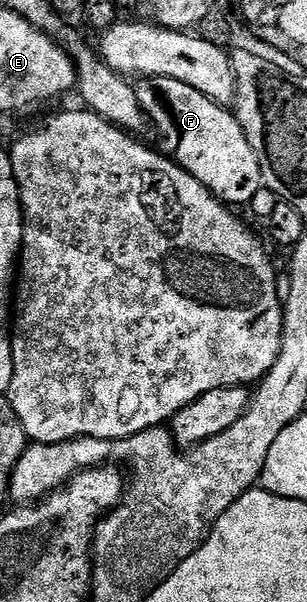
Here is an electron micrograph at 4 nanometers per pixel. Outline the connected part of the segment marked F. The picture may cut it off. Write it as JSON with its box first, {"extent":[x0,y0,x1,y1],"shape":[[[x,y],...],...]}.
{"extent":[136,79,264,205],"shape":[[[144,79],[141,84],[136,87],[136,96],[142,109],[148,115],[149,124],[153,128],[156,126],[156,131],[160,134],[161,141],[164,142],[163,154],[167,155],[186,173],[190,173],[196,178],[221,203],[248,205],[261,189],[264,178],[262,169],[258,165],[258,157],[254,153],[250,141],[246,141],[246,133],[240,122],[236,120],[235,114],[227,106],[210,101],[202,93],[198,93],[198,89],[190,89],[190,85],[182,85],[182,81]]]}

